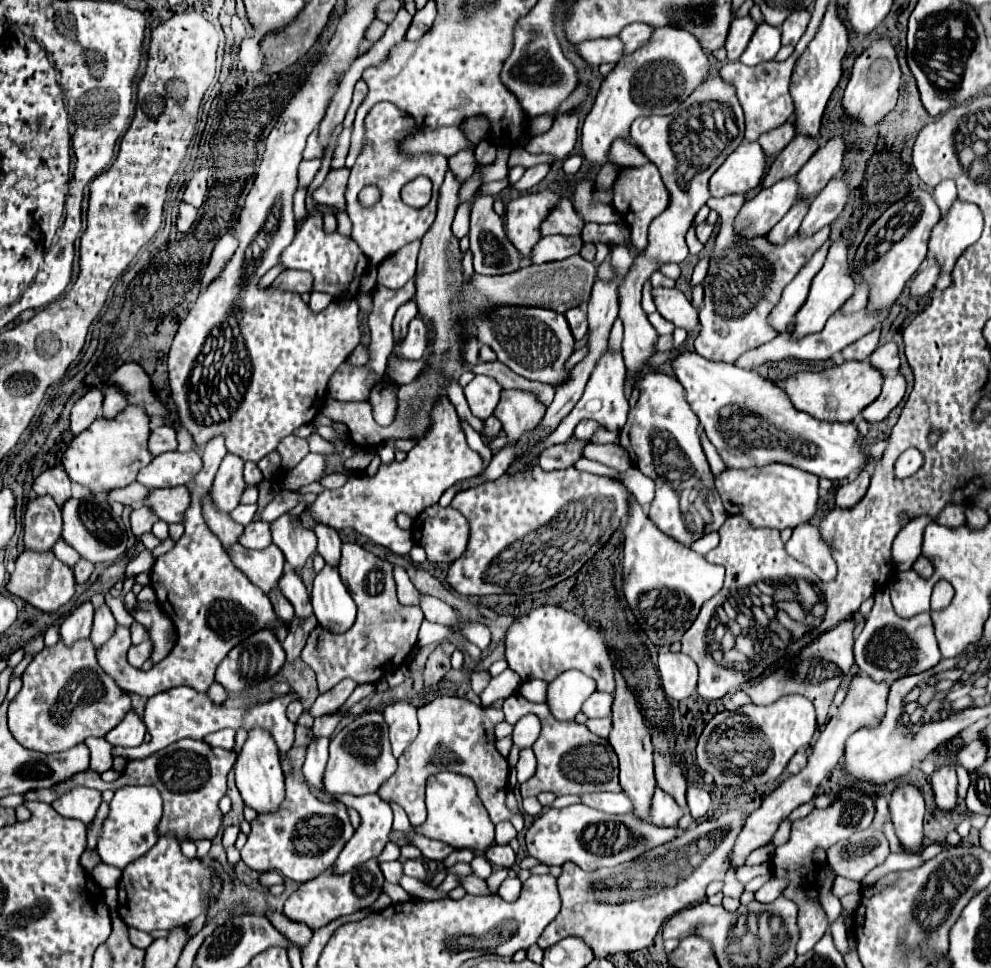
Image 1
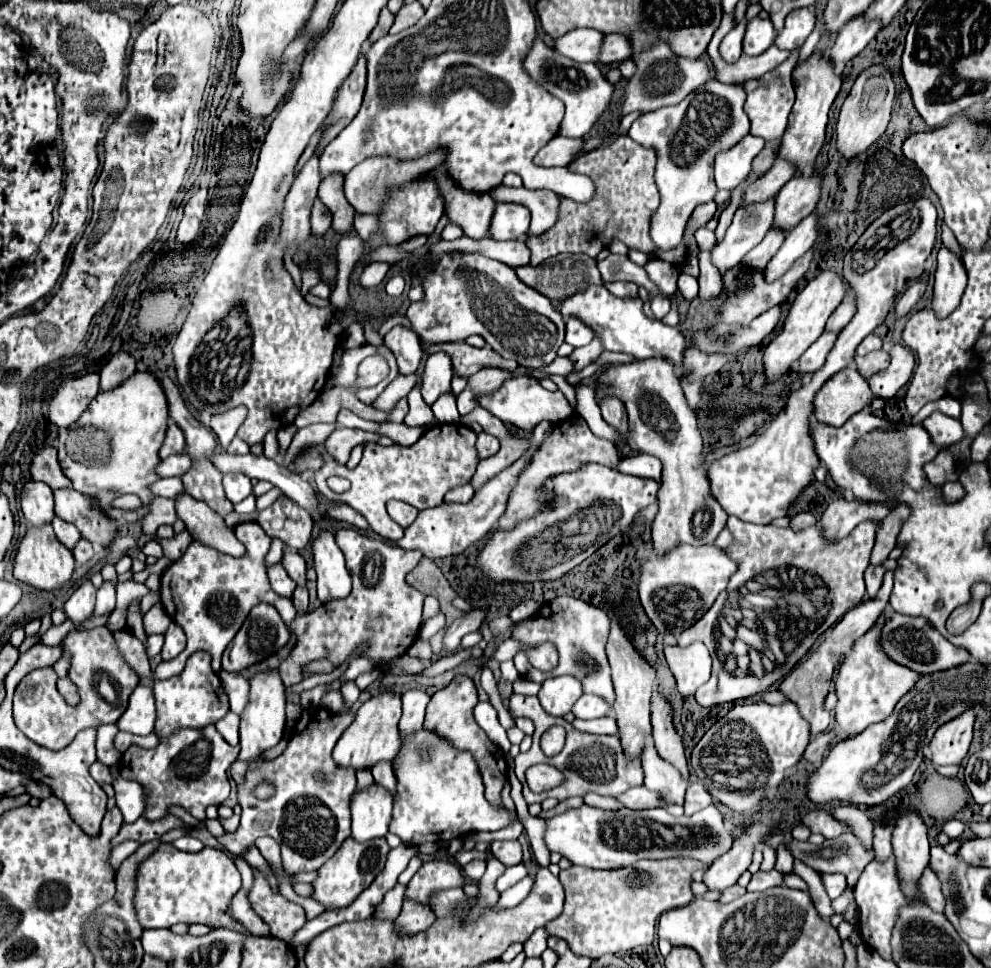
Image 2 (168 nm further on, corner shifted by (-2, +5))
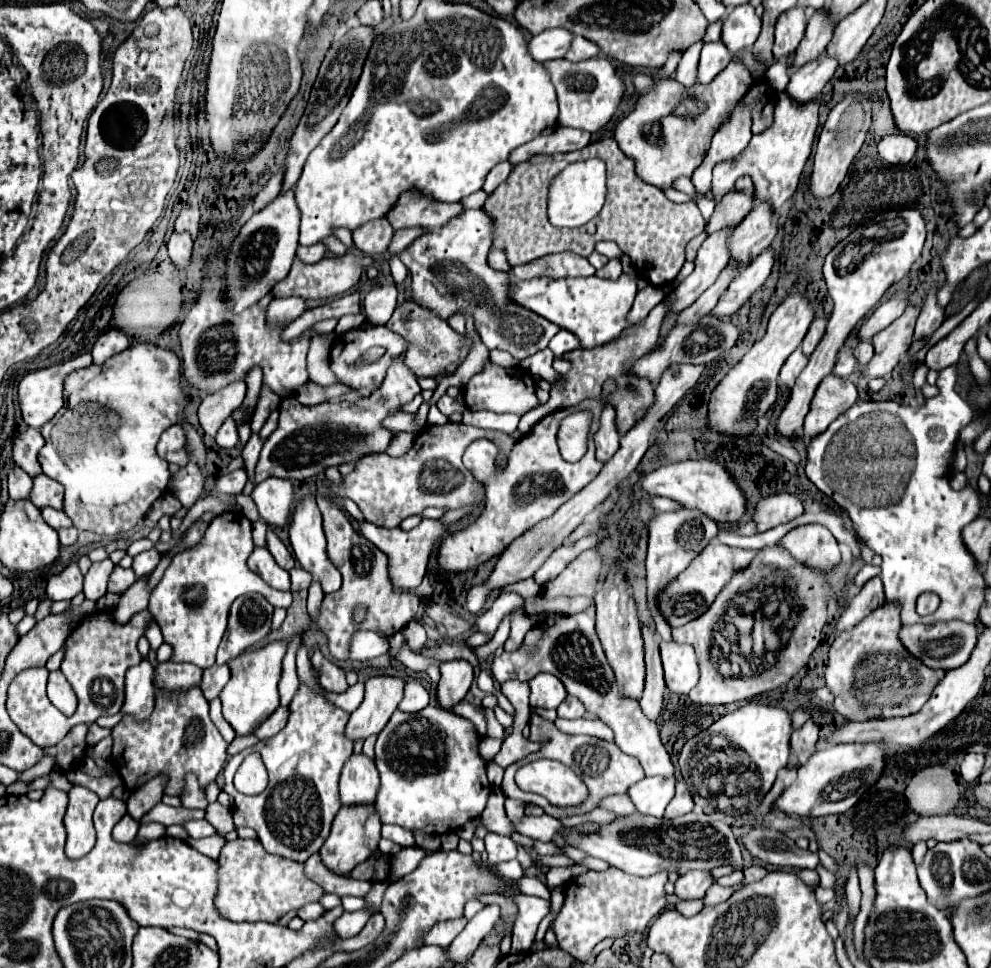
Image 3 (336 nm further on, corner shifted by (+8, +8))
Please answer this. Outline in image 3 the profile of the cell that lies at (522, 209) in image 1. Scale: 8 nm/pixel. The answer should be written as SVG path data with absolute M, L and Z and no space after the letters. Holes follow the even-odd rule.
M481 208L465 210L447 226L417 238L399 254L399 258L411 274L411 300L415 304L429 308L441 316L441 320L449 320L457 312L473 316L475 332L489 350L505 350L521 362L523 358L547 348L551 336L555 336L561 328L543 316L521 308L509 298L515 284L513 274L493 270L487 264L487 250L491 248L491 242L493 218Z

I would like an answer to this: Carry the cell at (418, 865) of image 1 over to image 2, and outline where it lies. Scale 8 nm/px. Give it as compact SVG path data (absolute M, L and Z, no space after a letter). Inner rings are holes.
M427 861L407 883L405 899L417 901L421 905L429 905L429 899L435 891L463 887L465 875L461 867L453 861Z

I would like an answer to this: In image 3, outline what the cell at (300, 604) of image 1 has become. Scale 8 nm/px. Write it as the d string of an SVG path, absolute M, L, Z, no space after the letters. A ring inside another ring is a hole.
M269 528L267 532L267 550L273 554L275 562L283 568L283 570L291 570L295 566L295 560L291 556L291 552L287 550L287 546L275 536L275 532Z

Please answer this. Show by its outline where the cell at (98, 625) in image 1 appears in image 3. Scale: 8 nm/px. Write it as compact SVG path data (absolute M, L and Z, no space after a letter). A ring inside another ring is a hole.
M109 558L91 566L91 570L85 576L85 590L83 590L87 600L97 602L101 596L105 596L107 580L109 580L113 568L115 568L115 564Z

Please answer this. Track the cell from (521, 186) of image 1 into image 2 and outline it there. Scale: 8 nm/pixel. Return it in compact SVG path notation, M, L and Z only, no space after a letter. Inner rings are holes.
M553 137L539 153L535 155L533 163L541 167L567 167L583 147L583 139L569 139L569 137Z

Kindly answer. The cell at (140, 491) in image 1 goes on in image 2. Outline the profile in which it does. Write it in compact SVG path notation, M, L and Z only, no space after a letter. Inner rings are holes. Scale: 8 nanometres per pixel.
M169 477L169 479L159 479L159 481L155 483L155 487L151 487L151 491L153 491L155 495L175 499L175 497L179 497L179 495L185 491L185 487L183 487L181 477Z

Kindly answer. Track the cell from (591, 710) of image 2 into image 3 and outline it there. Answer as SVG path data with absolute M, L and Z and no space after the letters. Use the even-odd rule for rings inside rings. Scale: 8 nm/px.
M567 696L561 706L557 708L557 714L561 718L583 718L587 712L585 712L585 706L581 704L581 700L577 700L575 696Z

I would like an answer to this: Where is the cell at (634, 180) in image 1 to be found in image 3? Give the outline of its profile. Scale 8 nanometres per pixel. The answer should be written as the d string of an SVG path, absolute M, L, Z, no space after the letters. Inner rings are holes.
M613 138L597 140L589 146L585 146L583 150L577 150L577 152L571 152L571 154L533 156L529 162L517 164L513 168L513 172L509 174L509 178L489 196L483 210L487 210L493 216L495 226L497 226L493 248L503 248L507 252L507 258L509 258L511 266L525 264L525 262L531 262L535 258L541 258L541 256L547 256L547 254L553 254L553 252L565 252L565 250L571 250L579 256L589 256L599 240L613 240L633 260L633 266L637 268L637 274L641 278L645 278L647 282L651 282L653 286L665 286L665 284L675 280L675 276L679 274L679 270L685 262L687 242L705 230L705 220L703 220L701 212L697 210L695 200L685 202L685 204L675 204L675 202L667 200L667 196L659 188L641 182L641 178L635 172L635 162L621 152L621 148L617 146L617 142ZM589 158L601 158L607 164L607 198L605 198L605 204L603 204L601 212L597 214L597 218L593 218L591 222L587 222L581 228L557 228L557 226L549 224L547 196L549 196L549 186L551 186L553 178L559 172L563 172L569 164L579 162L579 160L589 160Z

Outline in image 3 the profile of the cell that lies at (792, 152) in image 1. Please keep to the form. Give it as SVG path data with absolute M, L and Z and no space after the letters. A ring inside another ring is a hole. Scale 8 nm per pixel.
M729 192L717 206L715 212L707 224L707 232L715 232L721 230L725 226L737 226L753 208L755 196L753 192Z

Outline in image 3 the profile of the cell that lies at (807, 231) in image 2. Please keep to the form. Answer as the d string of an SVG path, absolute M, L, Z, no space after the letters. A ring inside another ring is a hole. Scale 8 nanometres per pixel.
M769 246L745 270L741 270L737 274L737 280L733 280L733 284L729 284L727 292L721 296L719 304L713 308L713 316L721 318L721 316L731 316L733 312L737 312L749 300L749 296L759 286L763 286L763 282L771 274L773 266L775 266L775 250Z

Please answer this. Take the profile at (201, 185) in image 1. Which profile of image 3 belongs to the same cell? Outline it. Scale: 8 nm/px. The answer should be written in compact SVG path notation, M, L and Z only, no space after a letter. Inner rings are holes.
M188 203L184 205L175 221L177 232L189 232L193 238L199 233L199 209Z

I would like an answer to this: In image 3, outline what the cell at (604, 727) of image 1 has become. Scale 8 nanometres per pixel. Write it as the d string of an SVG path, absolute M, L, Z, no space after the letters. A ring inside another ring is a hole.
M557 718L555 726L565 734L589 734L603 740L613 740L613 730L607 724L601 724L601 720L597 718L577 718L577 720Z

